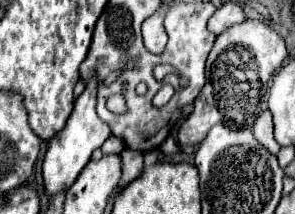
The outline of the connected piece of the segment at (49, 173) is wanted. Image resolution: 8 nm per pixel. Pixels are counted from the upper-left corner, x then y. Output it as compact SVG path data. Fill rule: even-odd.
M89 80L89 86L85 88L85 92L75 100L75 108L67 120L67 126L53 140L49 140L49 148L43 158L43 182L49 196L65 192L75 182L79 172L87 166L93 150L101 148L101 144L111 136L109 124L105 124L95 112L95 102L97 102L95 84L97 84L95 80Z

